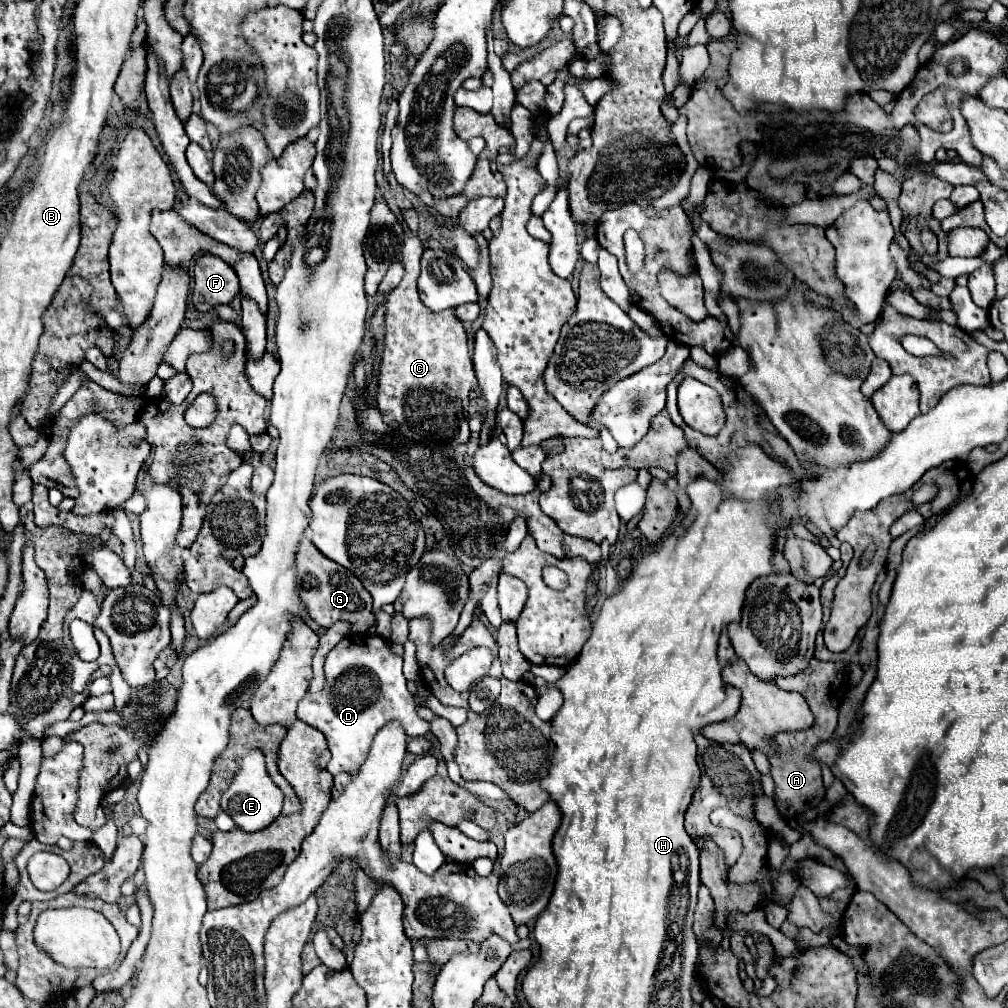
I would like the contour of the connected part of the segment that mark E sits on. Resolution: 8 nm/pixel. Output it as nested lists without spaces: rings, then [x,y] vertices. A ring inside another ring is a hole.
[[[250,750],[242,760],[240,768],[228,786],[228,790],[222,794],[222,810],[234,820],[234,824],[244,830],[244,832],[258,832],[270,826],[282,810],[282,792],[276,784],[272,784],[266,764],[264,764],[264,754],[260,750]]]

